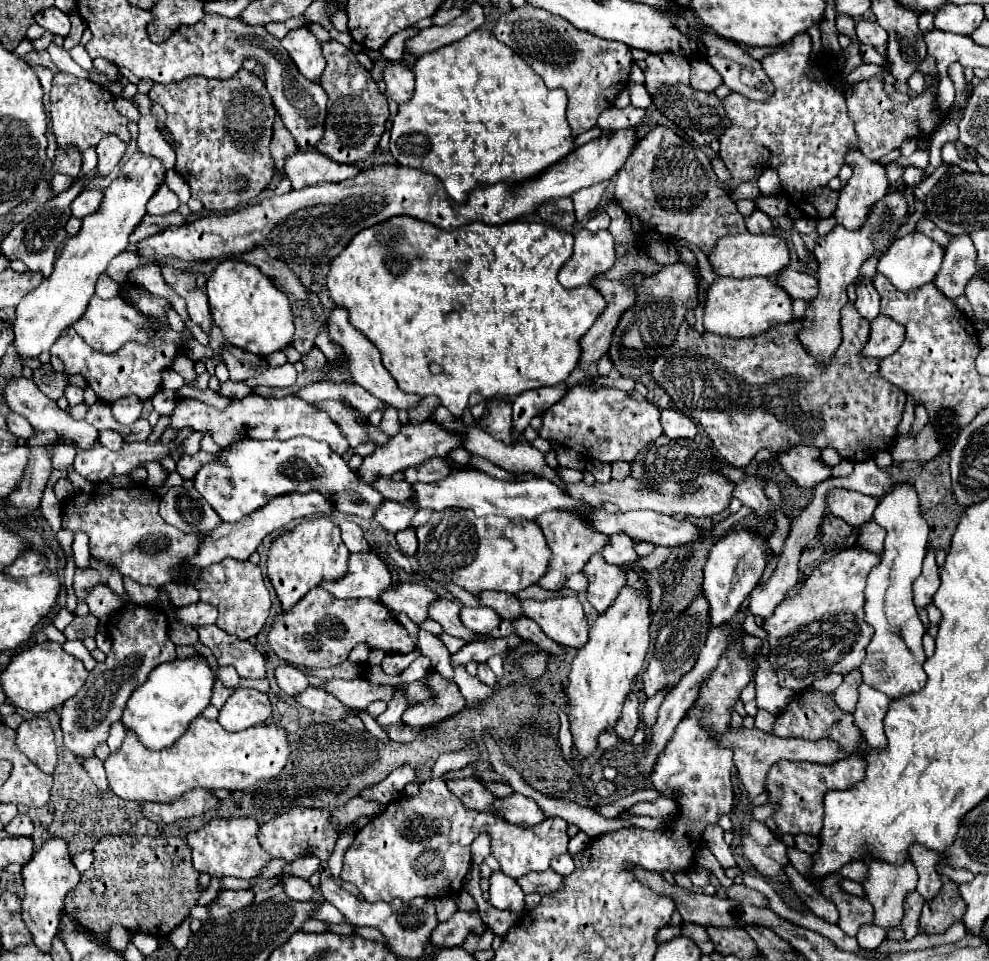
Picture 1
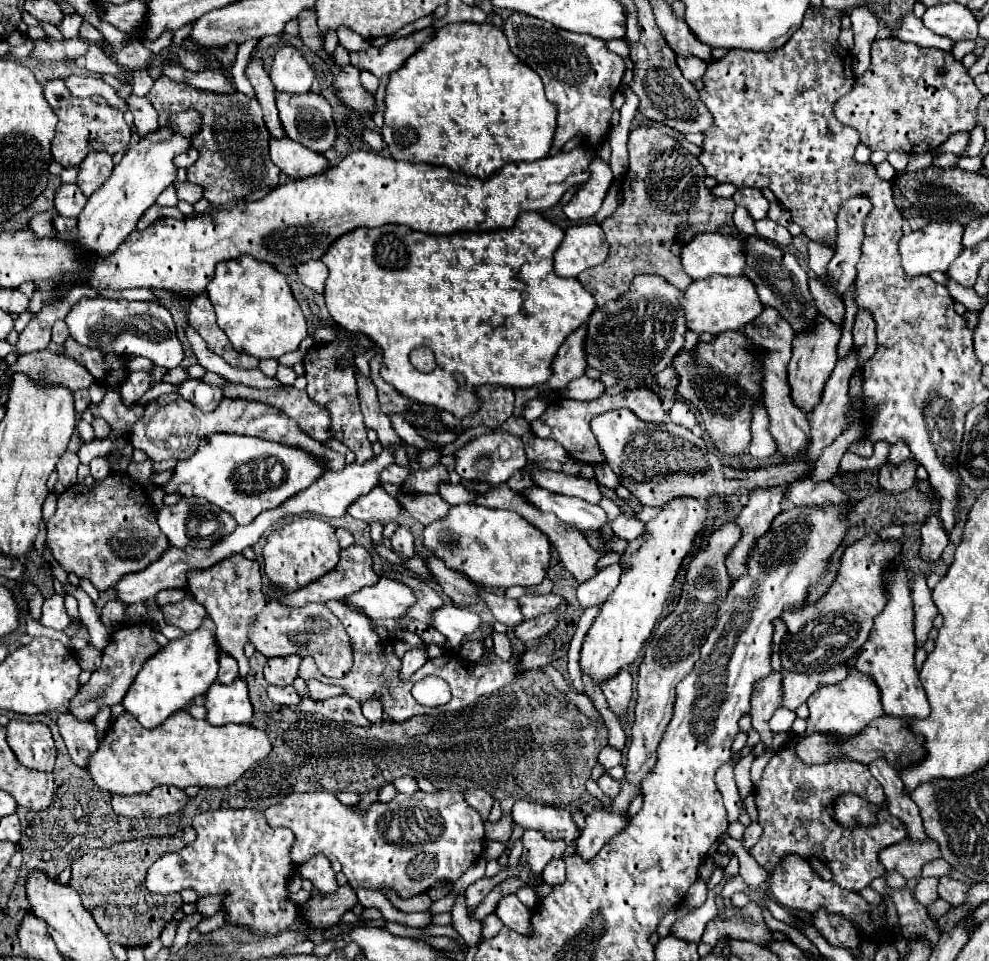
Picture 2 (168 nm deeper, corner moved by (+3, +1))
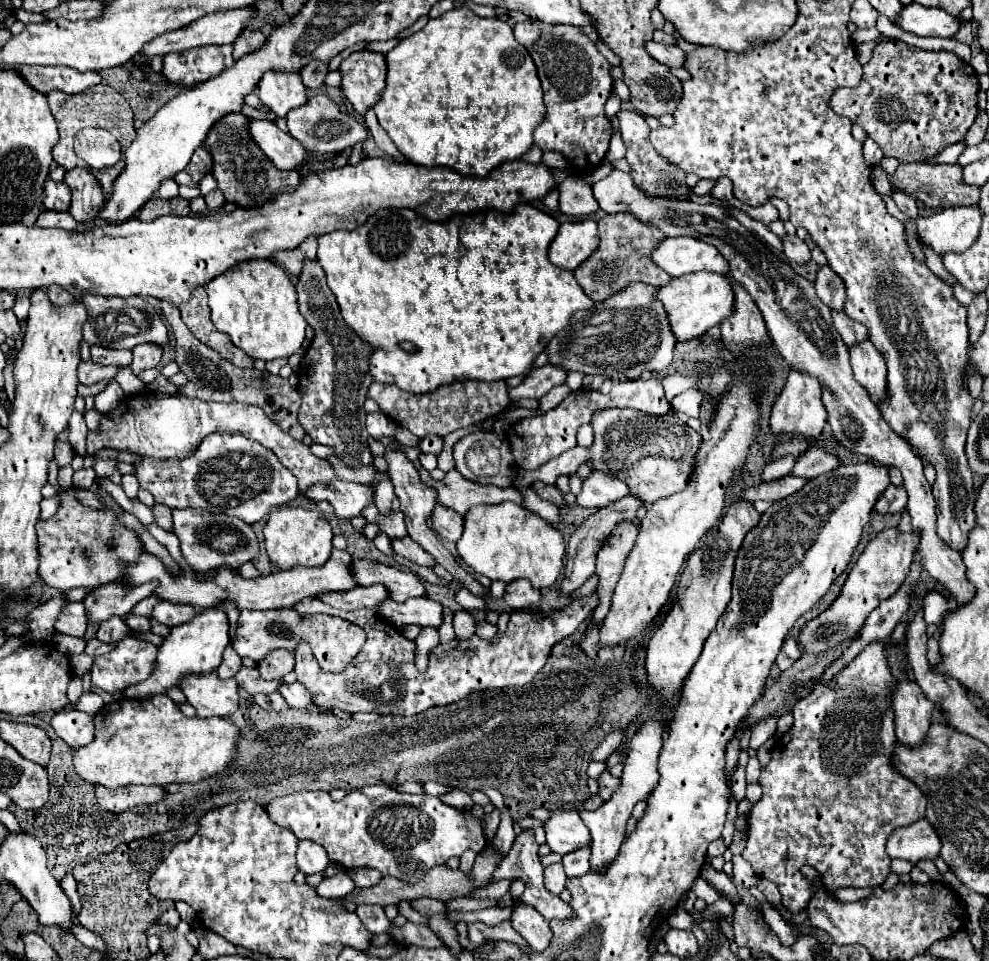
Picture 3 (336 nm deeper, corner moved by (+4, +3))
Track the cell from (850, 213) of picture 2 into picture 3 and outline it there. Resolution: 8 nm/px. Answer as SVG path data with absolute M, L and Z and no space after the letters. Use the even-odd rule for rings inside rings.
M828 265L820 267L814 287L816 287L816 293L818 293L820 301L824 305L828 305L832 311L844 309L844 299L846 299L844 283L840 281L840 277Z

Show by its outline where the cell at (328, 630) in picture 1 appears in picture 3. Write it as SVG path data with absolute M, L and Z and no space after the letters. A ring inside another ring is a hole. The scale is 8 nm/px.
M278 609L278 611L240 611L236 637L232 639L234 651L240 657L250 657L256 663L262 661L274 649L290 649L294 651L300 641L306 641L312 647L314 657L320 667L326 671L342 671L362 649L366 634L358 625L352 625L340 617L332 615L308 615L302 617L294 609Z

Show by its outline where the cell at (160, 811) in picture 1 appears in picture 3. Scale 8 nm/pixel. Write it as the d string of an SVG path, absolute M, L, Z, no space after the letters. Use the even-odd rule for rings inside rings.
M96 787L94 789L96 801L102 809L106 811L126 811L132 809L134 805L152 805L158 803L164 797L164 789L162 787L118 787L118 789L104 789L104 787Z

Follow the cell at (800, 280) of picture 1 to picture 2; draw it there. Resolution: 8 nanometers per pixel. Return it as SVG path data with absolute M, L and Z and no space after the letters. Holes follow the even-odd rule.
M809 279L809 291L813 293L813 299L817 301L817 309L829 317L833 323L841 325L843 321L843 313L845 313L845 305L843 301L835 295L835 293L829 293L825 287L821 287L823 283L819 279Z

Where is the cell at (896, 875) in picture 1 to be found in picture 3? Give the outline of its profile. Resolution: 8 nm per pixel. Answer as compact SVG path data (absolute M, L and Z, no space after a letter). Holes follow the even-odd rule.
M920 819L908 827L898 827L886 843L886 853L892 859L898 857L910 863L934 859L940 853L940 839L934 827L926 819Z

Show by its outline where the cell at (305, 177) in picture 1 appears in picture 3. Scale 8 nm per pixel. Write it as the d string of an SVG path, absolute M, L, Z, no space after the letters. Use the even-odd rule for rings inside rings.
M248 121L248 135L278 169L294 169L306 157L304 147L300 147L288 133L280 131L272 121Z

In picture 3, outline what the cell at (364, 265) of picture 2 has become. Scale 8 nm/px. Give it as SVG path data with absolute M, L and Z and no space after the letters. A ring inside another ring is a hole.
M518 203L512 213L500 215L500 211L472 211L468 215L454 215L452 219L446 219L444 223L430 223L422 215L416 215L412 209L384 209L378 211L376 215L370 215L368 221L354 231L332 231L328 235L322 235L318 239L318 253L316 259L326 271L328 287L336 295L336 301L340 305L340 313L346 321L346 325L356 331L360 337L366 339L366 343L372 347L372 355L368 359L370 363L370 375L374 381L380 383L394 383L402 391L408 393L430 393L438 389L440 385L448 385L454 381L464 381L464 379L476 379L476 381L498 381L498 379L508 379L514 375L524 375L530 373L532 361L536 355L546 347L548 339L556 335L556 331L564 329L568 325L568 319L572 313L580 309L594 307L592 299L584 295L582 287L576 283L572 271L560 269L548 261L548 245L556 237L558 231L558 221L550 217L548 213L528 205L528 203ZM402 341L412 341L418 347L418 353L406 353L400 343Z

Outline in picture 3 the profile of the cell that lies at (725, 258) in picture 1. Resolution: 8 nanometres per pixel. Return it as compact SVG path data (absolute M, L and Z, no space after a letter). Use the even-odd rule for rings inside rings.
M664 237L650 257L670 277L696 271L710 271L720 275L728 273L728 261L716 251L716 247L692 237Z

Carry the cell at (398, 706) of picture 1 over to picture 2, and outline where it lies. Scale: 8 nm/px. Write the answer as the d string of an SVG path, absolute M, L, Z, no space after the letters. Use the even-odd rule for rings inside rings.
M417 647L417 649L411 649L405 653L405 657L401 659L403 665L401 665L401 671L399 671L399 677L401 681L407 681L419 667L425 665L427 657L425 657L425 649L423 647Z

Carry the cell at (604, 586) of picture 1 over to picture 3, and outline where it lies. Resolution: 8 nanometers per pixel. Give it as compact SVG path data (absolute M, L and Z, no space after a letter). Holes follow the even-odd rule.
M418 469L420 479L424 485L434 489L438 493L436 503L454 509L460 515L466 515L474 505L498 505L508 499L514 503L522 503L522 495L514 487L492 487L492 485L480 485L472 483L470 479L464 479L456 469L448 471L442 481L434 481L426 469Z

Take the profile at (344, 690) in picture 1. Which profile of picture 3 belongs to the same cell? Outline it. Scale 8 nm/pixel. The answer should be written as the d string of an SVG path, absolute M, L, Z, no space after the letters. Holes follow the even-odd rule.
M282 683L278 687L278 693L286 699L286 703L290 707L296 707L296 709L306 709L310 705L310 699L312 699L312 695L308 691L304 691L304 687L300 683L292 683L292 685Z

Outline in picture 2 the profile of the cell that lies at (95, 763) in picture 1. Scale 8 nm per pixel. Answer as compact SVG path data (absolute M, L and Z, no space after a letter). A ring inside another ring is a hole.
M61 713L57 719L59 725L59 733L69 749L69 755L73 759L73 763L81 769L87 769L89 765L89 757L97 751L99 743L97 743L97 731L93 721L77 721L73 715L69 713Z

